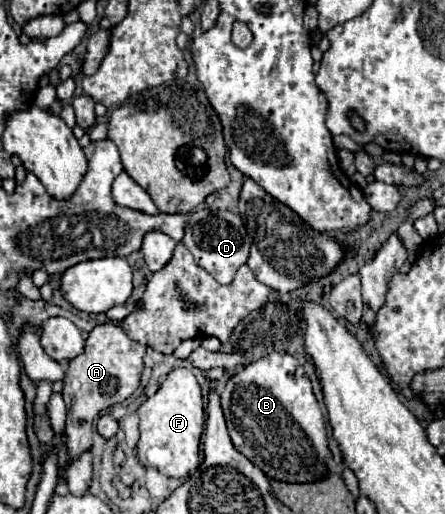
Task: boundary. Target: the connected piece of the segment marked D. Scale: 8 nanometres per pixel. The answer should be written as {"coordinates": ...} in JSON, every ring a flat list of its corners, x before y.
{"coordinates":[[197,209,189,215,189,223,185,227,183,243,193,253,197,265,201,265,215,281,229,285,241,265,247,263,251,237,245,231,241,217,233,211,213,211,213,209]]}

